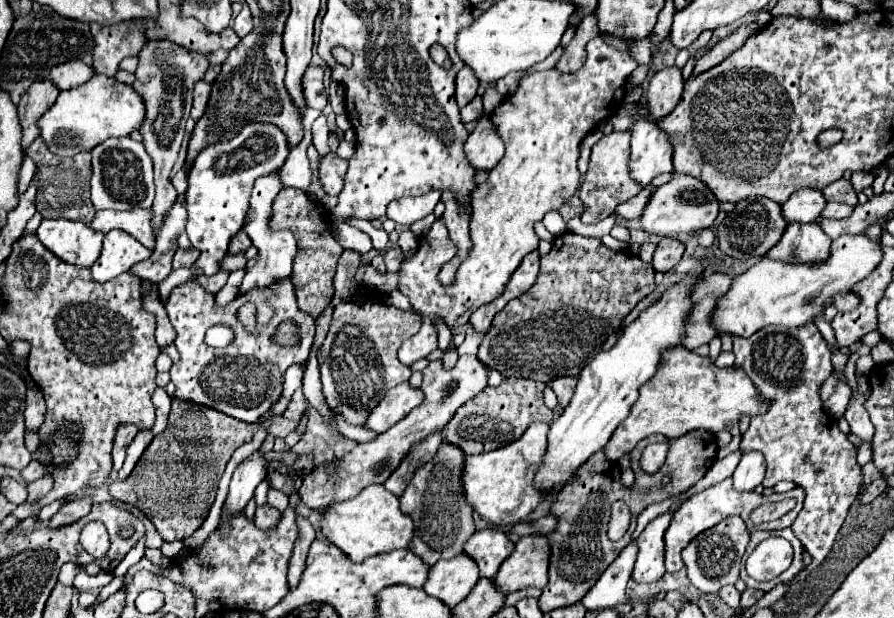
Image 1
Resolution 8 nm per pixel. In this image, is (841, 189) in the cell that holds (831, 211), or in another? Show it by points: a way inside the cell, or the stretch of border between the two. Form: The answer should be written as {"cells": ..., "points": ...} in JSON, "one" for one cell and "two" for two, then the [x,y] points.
{"cells":"two","points":[[827,202],[843,202],[844,204],[849,204],[850,206],[854,207]]}

